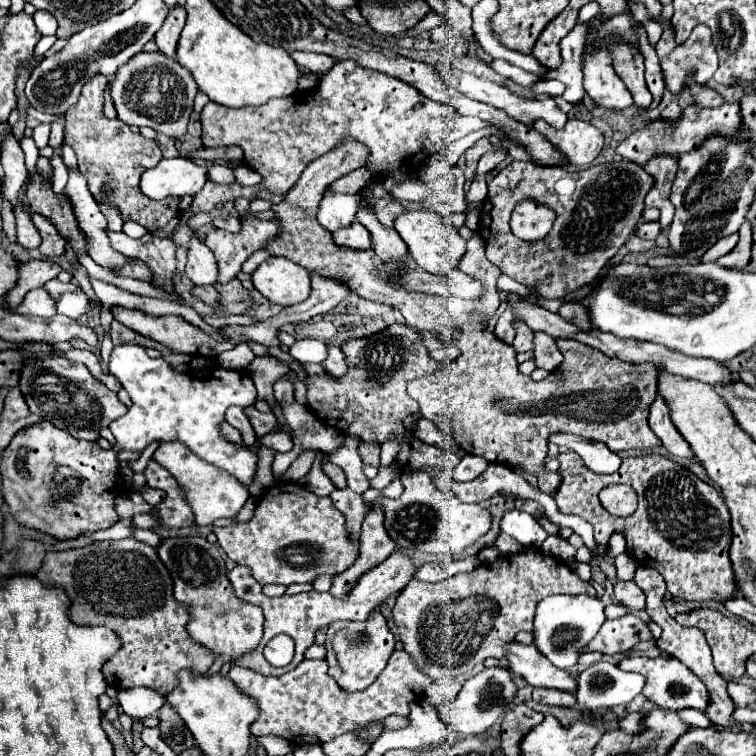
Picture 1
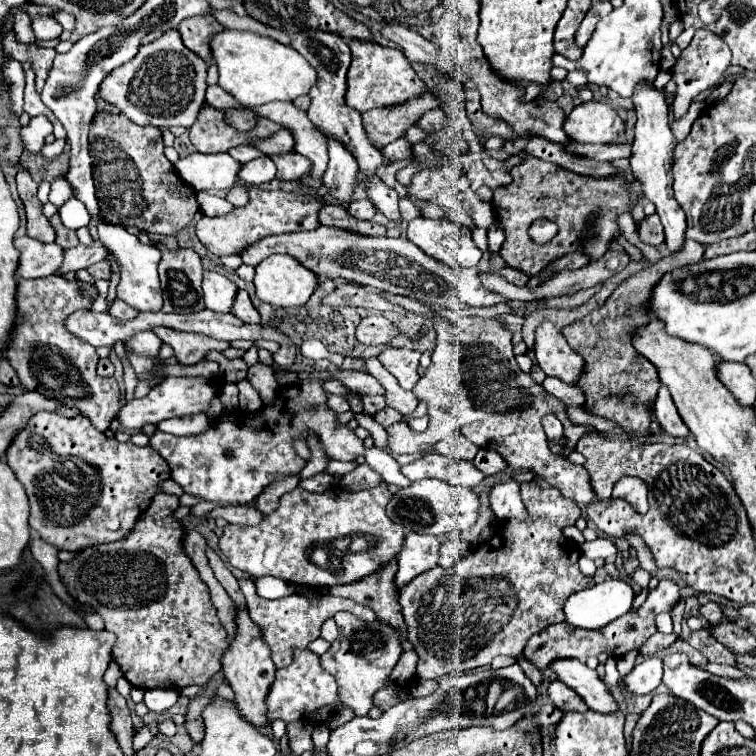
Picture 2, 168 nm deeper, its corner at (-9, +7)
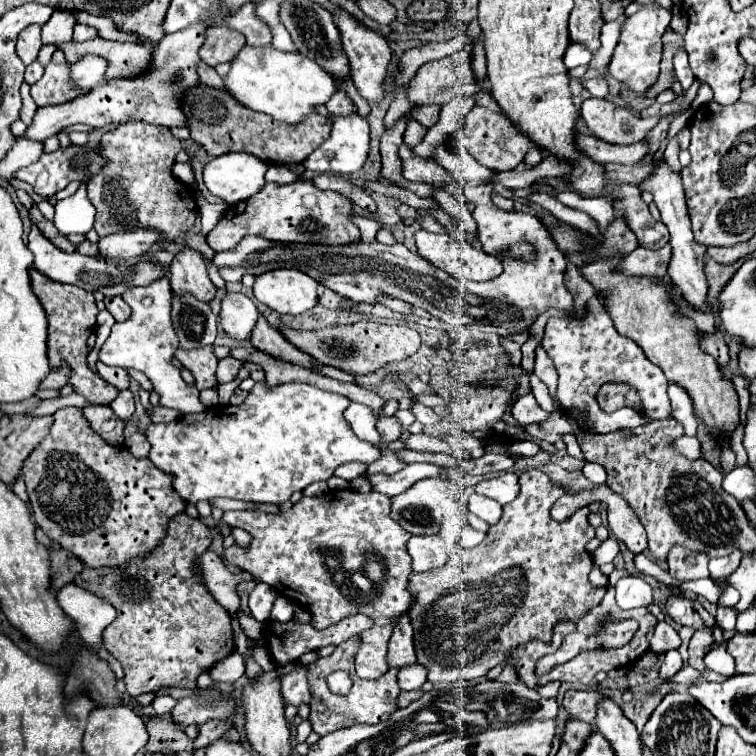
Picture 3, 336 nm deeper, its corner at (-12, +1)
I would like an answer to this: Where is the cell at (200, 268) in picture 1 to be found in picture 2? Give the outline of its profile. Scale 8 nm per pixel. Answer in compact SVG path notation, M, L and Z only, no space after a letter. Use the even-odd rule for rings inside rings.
M203 272L205 306L213 312L229 312L237 286L221 272Z

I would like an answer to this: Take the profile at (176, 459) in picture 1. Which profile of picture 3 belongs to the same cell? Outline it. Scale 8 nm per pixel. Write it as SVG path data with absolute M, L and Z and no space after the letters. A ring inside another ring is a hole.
M266 380L262 382L256 382L254 388L250 390L248 398L244 400L244 404L240 406L216 406L216 408L210 408L206 412L200 412L200 414L186 414L182 416L180 420L176 422L168 422L168 424L150 424L148 430L146 430L146 438L148 442L152 444L152 450L150 450L150 460L156 468L160 468L162 472L170 474L172 476L172 486L174 490L190 504L196 504L200 500L210 500L210 498L218 498L218 496L226 496L226 498L236 498L236 500L244 500L244 502L258 502L258 504L282 504L286 500L290 500L290 496L298 490L304 490L306 486L310 486L312 482L320 482L320 480L328 480L334 470L340 466L340 464L346 464L346 462L364 462L364 464L372 464L376 458L380 458L380 450L374 448L370 442L364 442L360 440L352 430L350 426L346 424L342 412L350 406L350 400L340 396L340 394L332 394L332 392L324 392L312 384L306 384L306 382L288 382L288 384L276 384L276 386L268 386Z

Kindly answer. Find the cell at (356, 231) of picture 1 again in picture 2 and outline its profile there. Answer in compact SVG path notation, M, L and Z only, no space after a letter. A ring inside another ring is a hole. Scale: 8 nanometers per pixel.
M355 200L355 202L351 202L347 212L349 212L349 216L353 216L357 220L363 220L363 222L371 222L373 216L377 214L377 210L373 210L373 204L369 204L369 200Z

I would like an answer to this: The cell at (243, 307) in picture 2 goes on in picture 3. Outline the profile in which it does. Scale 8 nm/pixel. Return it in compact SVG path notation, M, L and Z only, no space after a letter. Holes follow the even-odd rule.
M260 316L260 322L256 322L256 332L252 332L252 346L264 354L270 354L274 358L280 358L284 362L290 364L298 364L302 368L310 368L316 370L318 364L308 358L308 354L296 350L296 346L292 346L278 330L274 330L266 318Z

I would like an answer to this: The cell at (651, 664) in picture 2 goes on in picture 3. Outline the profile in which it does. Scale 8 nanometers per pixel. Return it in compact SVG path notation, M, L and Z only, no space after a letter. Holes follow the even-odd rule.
M670 650L668 654L666 654L666 662L662 664L662 668L660 668L660 678L662 680L666 680L666 678L670 678L670 676L674 676L680 668L682 668L682 656L680 656L680 652L678 650Z

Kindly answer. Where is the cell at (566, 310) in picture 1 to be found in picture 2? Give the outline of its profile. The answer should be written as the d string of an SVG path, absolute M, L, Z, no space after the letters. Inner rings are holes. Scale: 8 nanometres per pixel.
M527 156L511 168L511 178L511 184L495 190L491 202L505 232L505 242L499 252L509 266L525 272L529 278L549 262L569 252L581 252L589 256L589 260L601 258L607 250L611 250L613 240L621 236L617 216L629 214L637 206L637 188L625 172L595 178L569 172L555 164L545 164L535 156ZM535 218L547 218L559 226L559 234L543 246L537 246L527 234L529 224Z

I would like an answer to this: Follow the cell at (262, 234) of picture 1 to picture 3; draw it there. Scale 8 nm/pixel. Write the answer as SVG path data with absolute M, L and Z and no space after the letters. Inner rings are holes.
M298 180L294 184L266 184L260 194L250 200L228 206L220 222L206 236L214 252L232 250L244 236L256 234L276 242L300 242L300 244L326 244L344 246L360 242L360 230L352 222L354 206L348 198L336 192L318 190L308 180Z

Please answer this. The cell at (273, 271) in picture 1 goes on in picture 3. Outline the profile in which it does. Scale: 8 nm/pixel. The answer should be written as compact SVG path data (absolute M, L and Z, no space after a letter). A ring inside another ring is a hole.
M278 268L256 276L252 286L258 302L278 314L302 314L316 306L318 282L294 268Z

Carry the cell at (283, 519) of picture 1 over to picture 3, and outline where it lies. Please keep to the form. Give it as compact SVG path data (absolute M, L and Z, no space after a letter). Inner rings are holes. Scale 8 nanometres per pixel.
M328 490L324 496L316 498L302 498L298 500L290 510L268 514L262 510L232 510L224 512L222 520L228 526L242 528L252 534L252 548L242 550L240 546L232 546L224 552L224 560L238 566L244 572L250 572L254 578L260 578L268 586L272 586L280 596L288 596L288 600L306 606L312 614L312 626L316 630L324 630L332 624L338 624L346 616L352 614L366 614L372 618L372 628L364 630L360 634L360 648L356 652L356 674L360 678L380 678L386 670L386 652L388 652L388 640L396 628L396 620L404 614L408 614L412 606L412 594L408 592L408 576L412 572L410 568L410 554L406 550L406 542L410 534L398 526L390 518L390 498L376 492L356 492L356 490ZM372 552L378 558L382 558L384 564L384 576L382 582L376 584L372 592L364 592L352 582L352 574L360 572L366 564L366 554Z

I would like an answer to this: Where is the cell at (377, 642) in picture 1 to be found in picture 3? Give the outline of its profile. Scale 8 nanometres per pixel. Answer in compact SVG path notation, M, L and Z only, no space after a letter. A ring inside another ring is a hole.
M350 638L348 642L340 644L330 656L326 658L318 658L316 662L308 664L308 684L310 684L310 694L312 694L312 702L310 702L310 722L314 732L318 732L320 736L326 736L330 732L354 726L354 724L378 724L390 718L390 714L396 712L398 708L398 694L400 688L396 684L396 670L388 670L384 676L376 678L376 680L362 680L358 676L354 676L354 686L350 690L348 696L334 696L332 692L326 692L326 676L330 672L336 670L344 670L348 674L356 674L354 672L354 654L356 654L356 638Z

